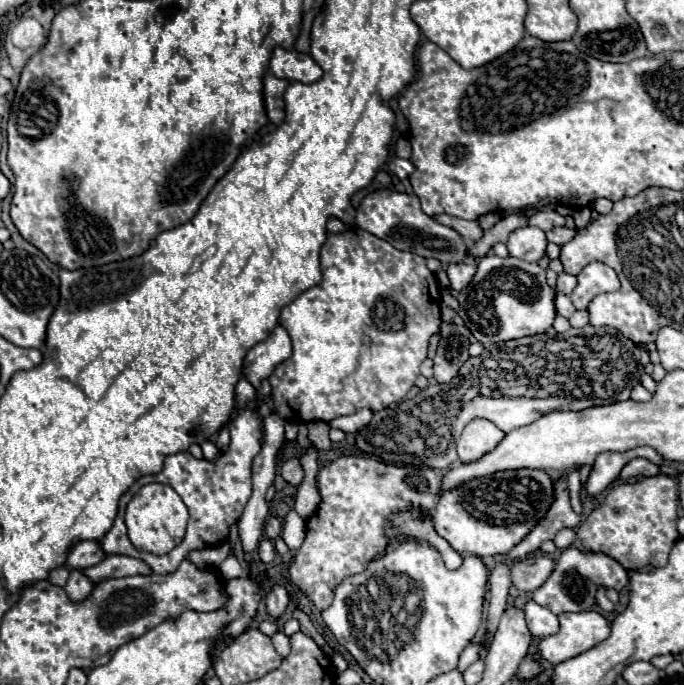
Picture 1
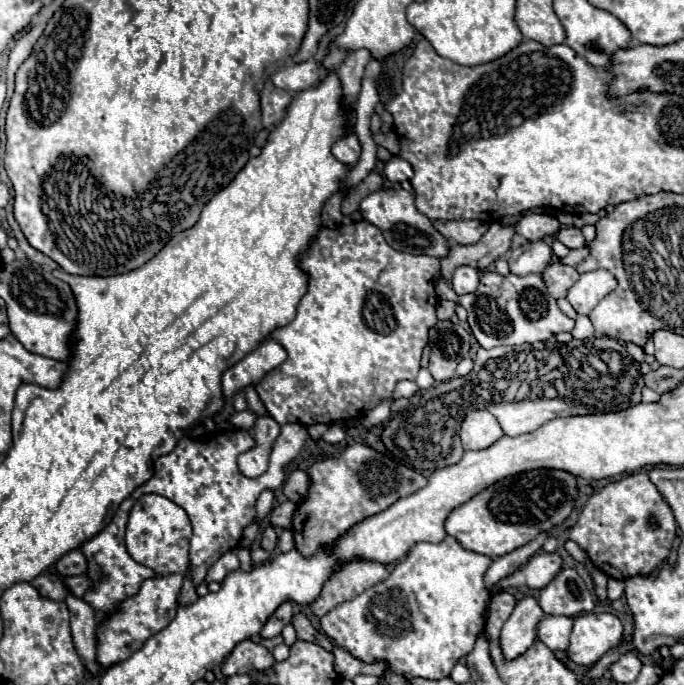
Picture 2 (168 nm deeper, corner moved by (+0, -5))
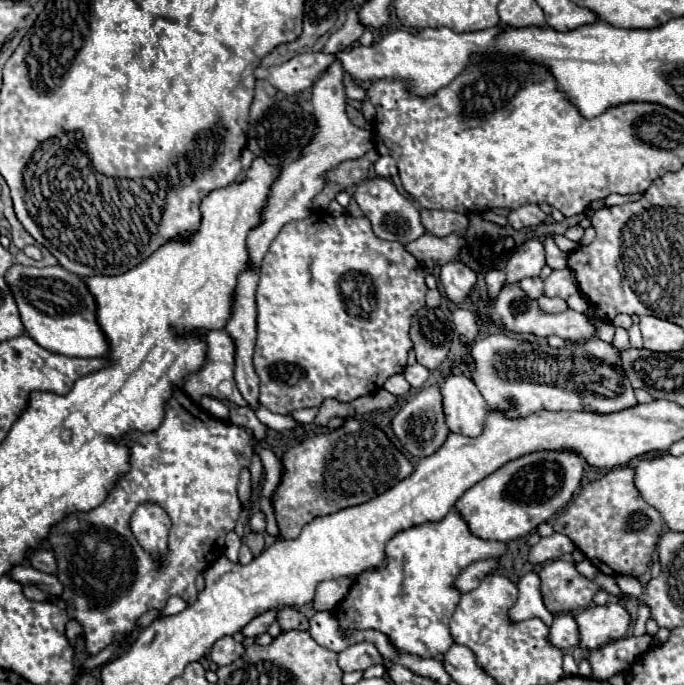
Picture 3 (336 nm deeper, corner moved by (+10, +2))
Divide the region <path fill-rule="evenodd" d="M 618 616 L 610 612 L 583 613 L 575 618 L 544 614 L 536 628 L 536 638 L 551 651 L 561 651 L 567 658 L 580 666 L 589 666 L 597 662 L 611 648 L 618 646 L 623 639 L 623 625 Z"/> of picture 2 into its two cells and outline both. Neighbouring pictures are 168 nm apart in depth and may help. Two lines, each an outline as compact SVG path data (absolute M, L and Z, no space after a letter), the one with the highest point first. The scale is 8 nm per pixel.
M592 611L572 619L569 646L564 652L575 664L594 664L607 651L622 642L622 622L618 616L610 612L598 614Z
M544 614L536 628L536 638L551 651L567 650L573 619L567 616Z

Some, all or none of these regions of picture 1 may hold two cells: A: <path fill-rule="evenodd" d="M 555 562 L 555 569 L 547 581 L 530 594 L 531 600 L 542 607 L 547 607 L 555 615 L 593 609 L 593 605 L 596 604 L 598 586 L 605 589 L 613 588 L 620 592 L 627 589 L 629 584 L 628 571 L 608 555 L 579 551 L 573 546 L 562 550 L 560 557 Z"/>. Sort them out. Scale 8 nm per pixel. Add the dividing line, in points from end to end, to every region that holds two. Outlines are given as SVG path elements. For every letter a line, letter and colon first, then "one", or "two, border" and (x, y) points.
A: one

